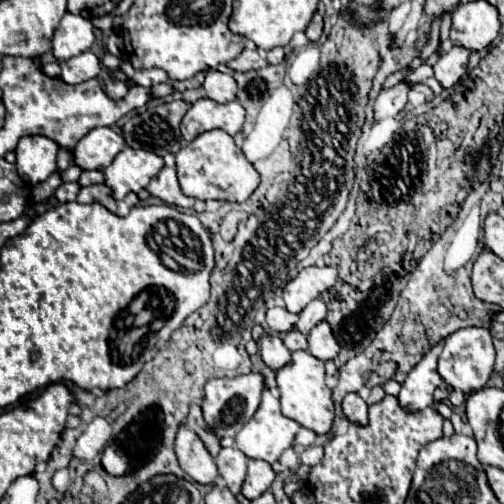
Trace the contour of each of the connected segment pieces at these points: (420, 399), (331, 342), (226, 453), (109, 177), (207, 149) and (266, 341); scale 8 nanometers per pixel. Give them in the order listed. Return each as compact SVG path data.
M443 340L429 348L429 352L417 362L417 366L407 374L407 380L401 384L399 402L411 412L419 412L433 404L433 392L443 384L443 378L437 372L437 358L443 350Z
M323 320L307 336L309 352L319 360L333 360L339 354L339 344L331 332L331 326Z
M221 448L219 456L215 458L219 476L225 480L227 488L237 496L241 492L241 484L245 480L247 470L247 456L237 448Z
M125 148L115 156L111 166L103 170L105 184L111 188L115 200L123 200L129 192L147 188L149 180L163 168L163 158L149 150Z
M209 130L199 134L175 154L175 160L181 190L191 198L243 202L259 186L257 170L247 162L243 152L235 146L233 138L223 130Z
M269 334L261 336L259 338L259 352L261 352L263 362L271 370L279 370L291 360L291 352L285 348L285 344L279 336L269 336Z

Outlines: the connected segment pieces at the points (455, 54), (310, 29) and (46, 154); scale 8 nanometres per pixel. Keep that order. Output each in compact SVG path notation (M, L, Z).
M453 46L447 54L443 54L437 64L433 66L435 78L443 88L451 88L459 82L459 78L467 72L467 62L469 62L469 50L461 46Z
M315 12L315 14L313 14L311 24L309 24L309 26L307 26L307 30L305 30L305 36L307 36L311 42L319 42L321 34L323 34L323 16Z
M23 136L15 148L19 176L27 184L45 182L57 172L59 146L45 136Z

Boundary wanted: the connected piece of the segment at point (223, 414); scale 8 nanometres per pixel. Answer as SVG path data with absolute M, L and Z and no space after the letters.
M245 374L235 378L211 378L205 384L205 398L203 398L203 418L207 426L221 438L221 436L235 436L255 414L261 402L261 390L265 382L261 374Z

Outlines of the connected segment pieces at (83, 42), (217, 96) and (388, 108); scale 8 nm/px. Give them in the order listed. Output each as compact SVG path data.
M67 12L59 28L55 30L53 54L57 60L67 60L89 50L93 42L95 42L93 24L83 16L75 16Z
M209 70L205 74L205 82L203 88L207 92L207 98L215 100L215 102L231 102L235 98L237 92L237 82L231 74L223 74L217 70Z
M399 82L397 86L393 86L389 90L383 90L377 96L377 100L375 100L373 120L379 122L379 120L383 120L387 116L397 116L403 110L403 106L407 104L407 92L409 92L409 88L411 88L409 84Z

